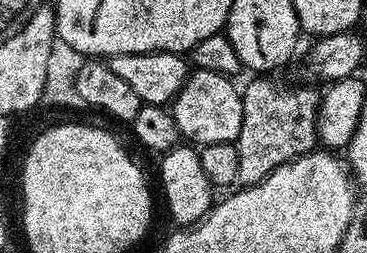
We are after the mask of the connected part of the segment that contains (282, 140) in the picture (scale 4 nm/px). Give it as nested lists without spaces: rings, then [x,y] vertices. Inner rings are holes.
[[[262,75],[259,81],[251,83],[247,89],[241,90],[242,94],[242,122],[240,135],[237,139],[238,154],[240,155],[240,175],[238,185],[245,187],[260,183],[276,167],[288,163],[292,159],[302,157],[306,153],[315,152],[318,145],[318,132],[316,131],[316,111],[318,110],[319,90],[314,89],[285,89],[274,81],[269,81],[269,76]]]

